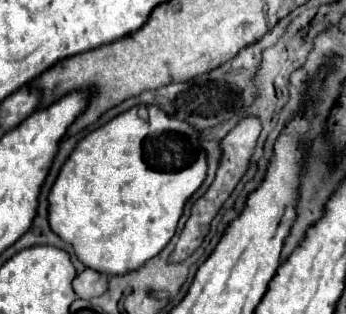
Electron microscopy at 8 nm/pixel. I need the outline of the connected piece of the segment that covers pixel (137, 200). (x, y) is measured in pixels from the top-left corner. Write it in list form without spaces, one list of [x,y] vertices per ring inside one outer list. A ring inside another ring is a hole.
[[[153,105],[147,107],[147,113],[149,117],[141,117],[139,107],[133,107],[87,133],[61,167],[47,197],[53,233],[73,245],[77,259],[85,267],[99,273],[123,275],[153,259],[175,235],[185,201],[205,179],[207,161],[197,131],[189,123],[177,121]]]

